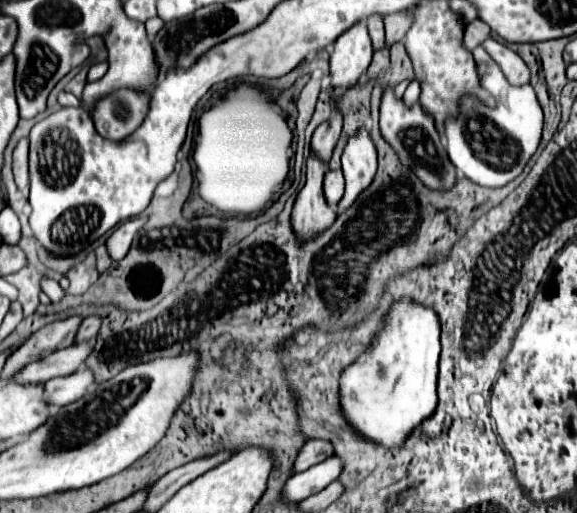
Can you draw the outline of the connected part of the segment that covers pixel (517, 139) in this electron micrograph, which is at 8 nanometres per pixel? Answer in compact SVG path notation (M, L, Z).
M475 47L473 55L477 59L481 85L491 91L497 107L491 109L473 97L465 97L461 105L461 115L445 123L447 153L457 171L461 171L473 183L481 187L503 187L523 173L525 165L537 151L543 131L543 111L531 85L509 85L497 63L483 47Z

